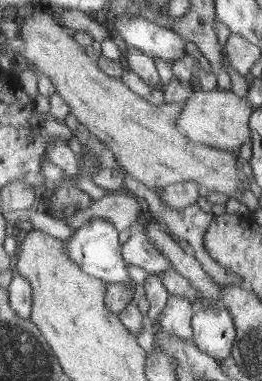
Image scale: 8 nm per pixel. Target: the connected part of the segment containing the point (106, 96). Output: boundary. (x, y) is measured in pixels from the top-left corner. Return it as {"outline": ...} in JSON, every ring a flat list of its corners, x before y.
{"outline":[[46,16,44,22,24,21,19,25,19,30,23,44,16,54,16,59,28,64,36,74,44,73,54,81,56,92,72,106,72,113,79,123,112,150,120,167,132,178,139,180,146,187,155,186,160,189,171,184,194,180,208,191,219,192,234,199,238,199,242,192,246,192,246,172,242,171,244,166,242,160,237,160,236,155,228,151,198,143,193,137,182,132,179,127,179,116,184,108,184,102,156,105,144,100,140,94,132,92,120,77,108,76,104,70,100,70,97,58,74,36,68,36,63,26,56,24,56,18,52,20,50,16]]}

